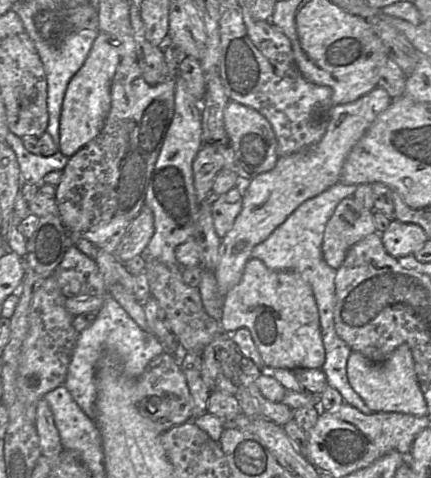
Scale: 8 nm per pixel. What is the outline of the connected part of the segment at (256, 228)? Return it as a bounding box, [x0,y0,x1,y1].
[215,87,392,297]

